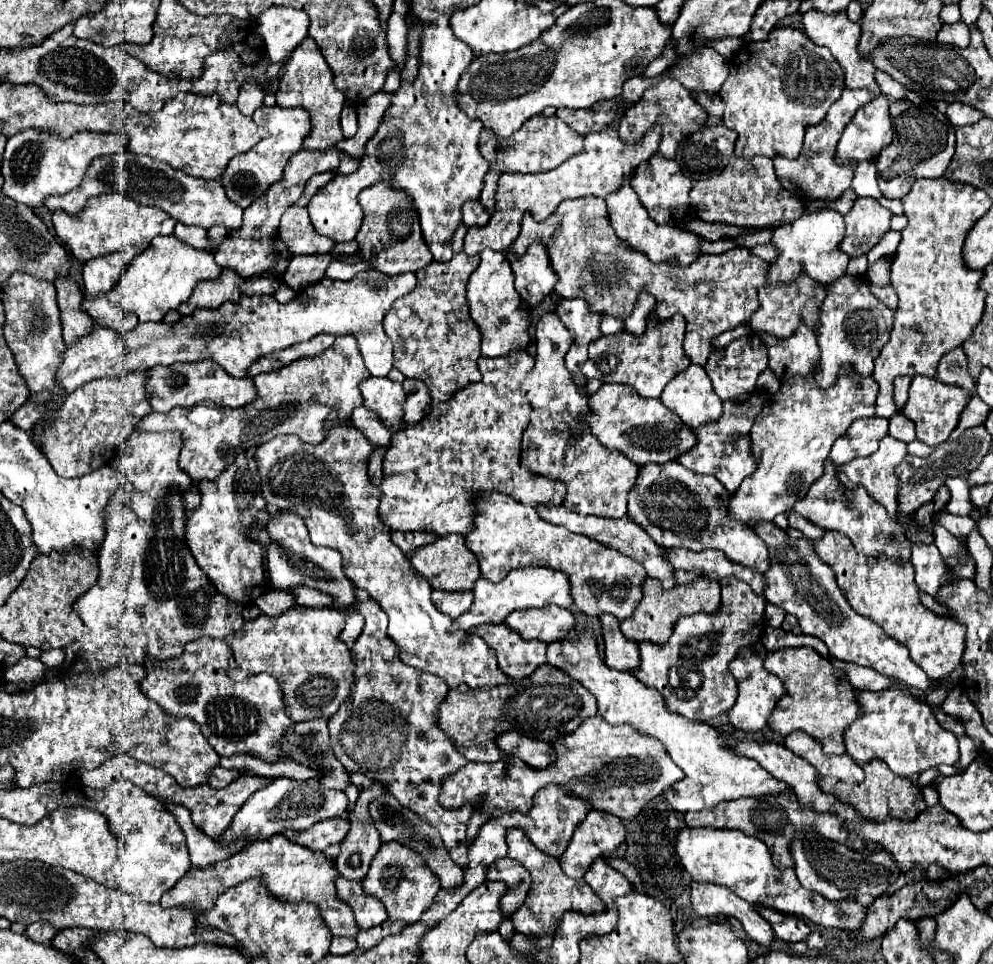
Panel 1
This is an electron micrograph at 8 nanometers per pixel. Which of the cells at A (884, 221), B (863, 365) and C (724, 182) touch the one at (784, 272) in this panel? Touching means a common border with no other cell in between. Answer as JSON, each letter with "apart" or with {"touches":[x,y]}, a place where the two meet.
{"A":{"touches":[842,239]},"B":{"touches":[836,279]},"C":{"touches":[794,219]}}

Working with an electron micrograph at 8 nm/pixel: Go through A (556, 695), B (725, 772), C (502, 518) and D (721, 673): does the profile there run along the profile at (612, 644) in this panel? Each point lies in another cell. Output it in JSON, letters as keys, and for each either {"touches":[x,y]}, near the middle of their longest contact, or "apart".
{"A":"apart","B":{"touches":[613,668]},"C":{"touches":[611,615]},"D":{"touches":[639,657]}}

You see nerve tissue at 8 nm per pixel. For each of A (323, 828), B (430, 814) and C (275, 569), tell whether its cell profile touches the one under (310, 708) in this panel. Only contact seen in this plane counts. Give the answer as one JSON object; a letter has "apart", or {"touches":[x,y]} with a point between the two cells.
{"A":"apart","B":{"touches":[350,685]},"C":{"touches":[337,608]}}

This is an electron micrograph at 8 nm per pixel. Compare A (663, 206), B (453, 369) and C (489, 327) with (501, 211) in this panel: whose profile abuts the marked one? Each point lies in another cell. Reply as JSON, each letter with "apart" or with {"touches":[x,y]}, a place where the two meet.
{"A":{"touches":[642,162]},"B":{"touches":[470,255]},"C":{"touches":[492,250]}}

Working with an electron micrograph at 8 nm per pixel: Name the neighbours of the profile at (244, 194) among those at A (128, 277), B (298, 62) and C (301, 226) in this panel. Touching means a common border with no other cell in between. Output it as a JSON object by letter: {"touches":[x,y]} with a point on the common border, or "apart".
{"A":"apart","B":{"touches":[309,119]},"C":"apart"}

